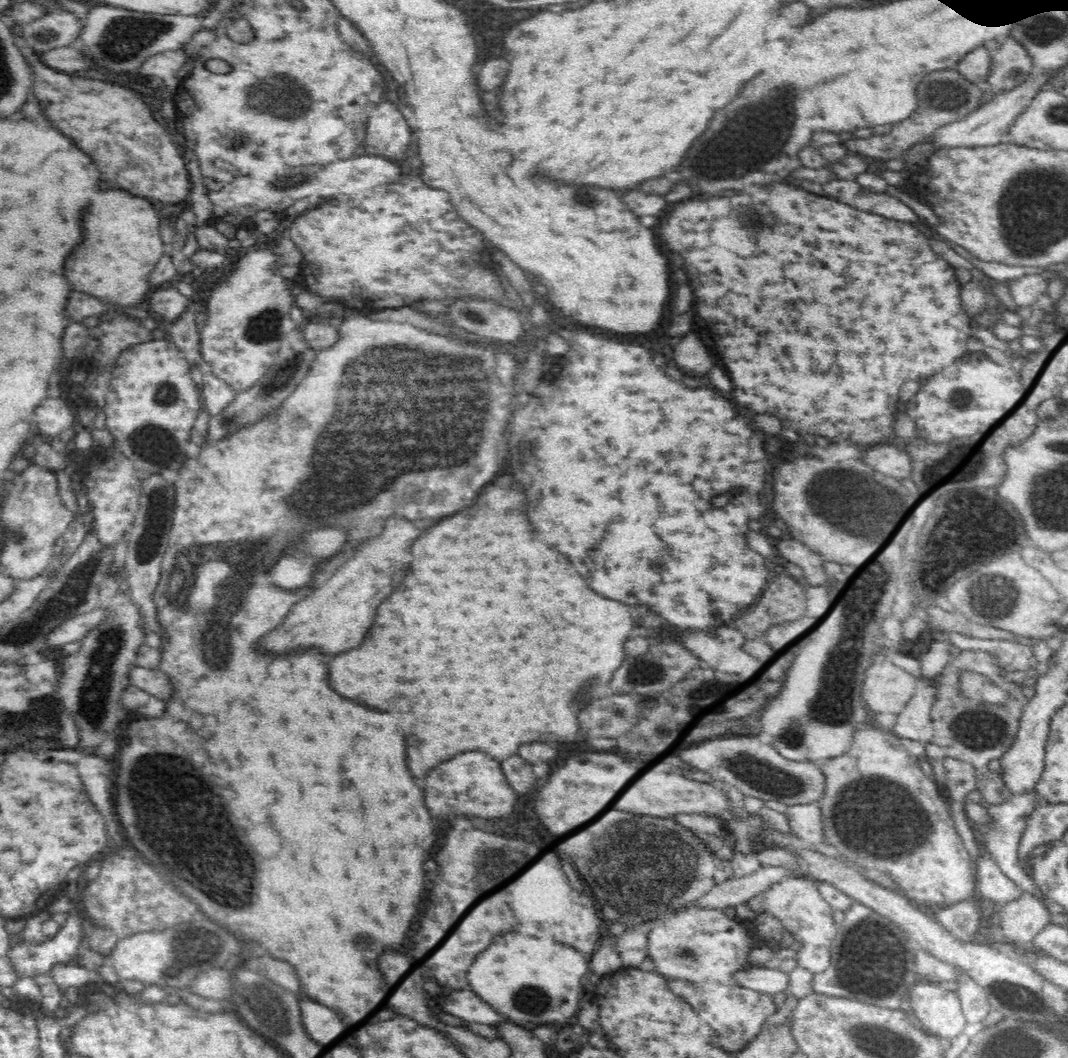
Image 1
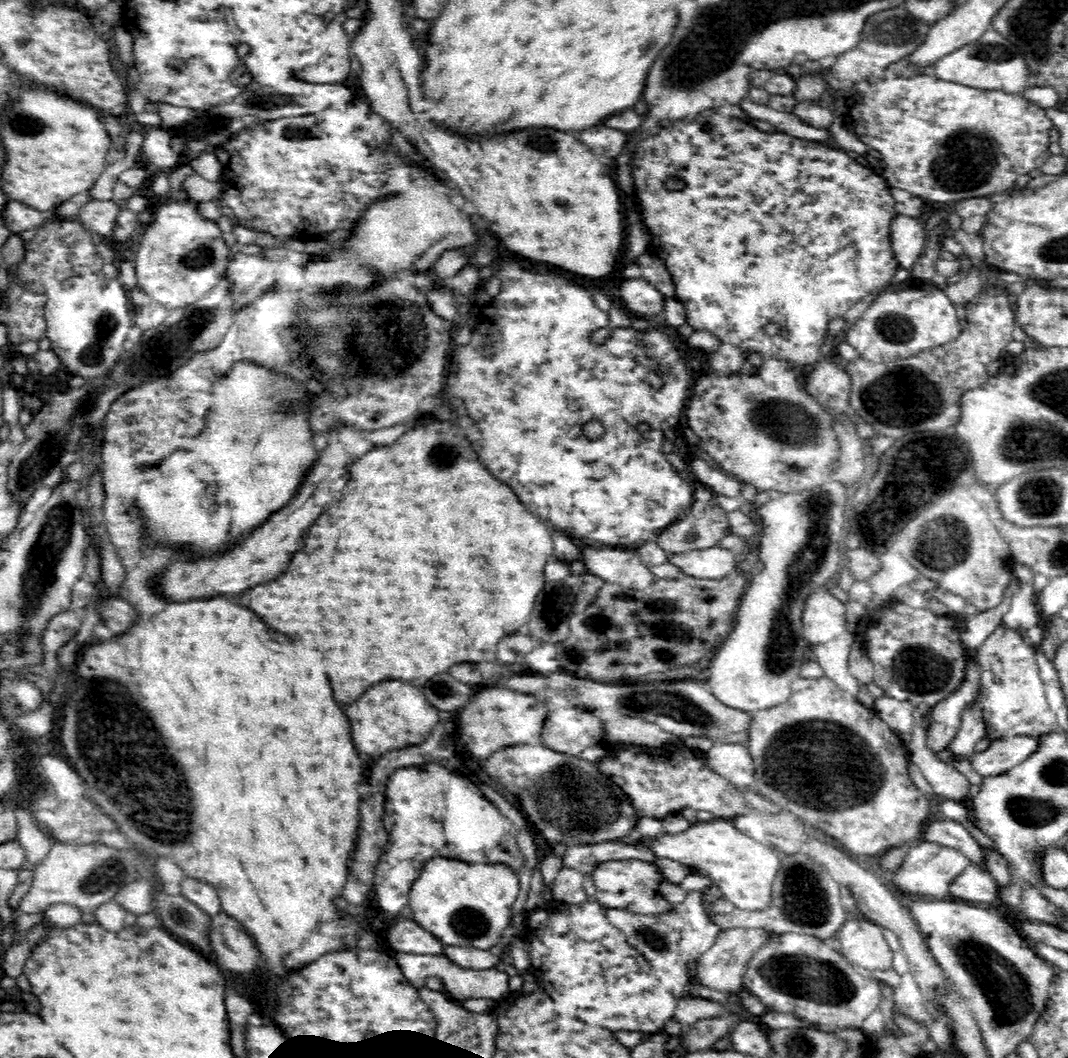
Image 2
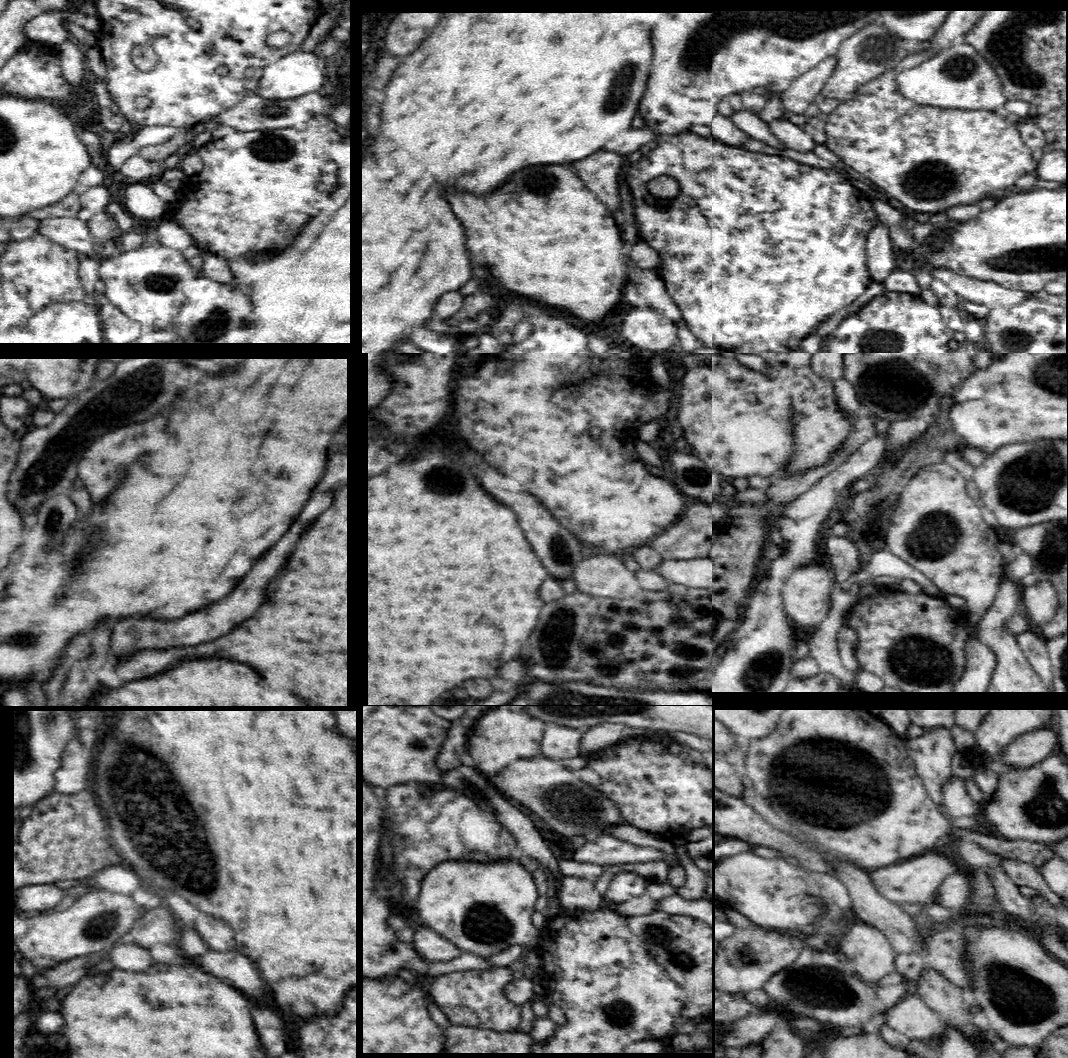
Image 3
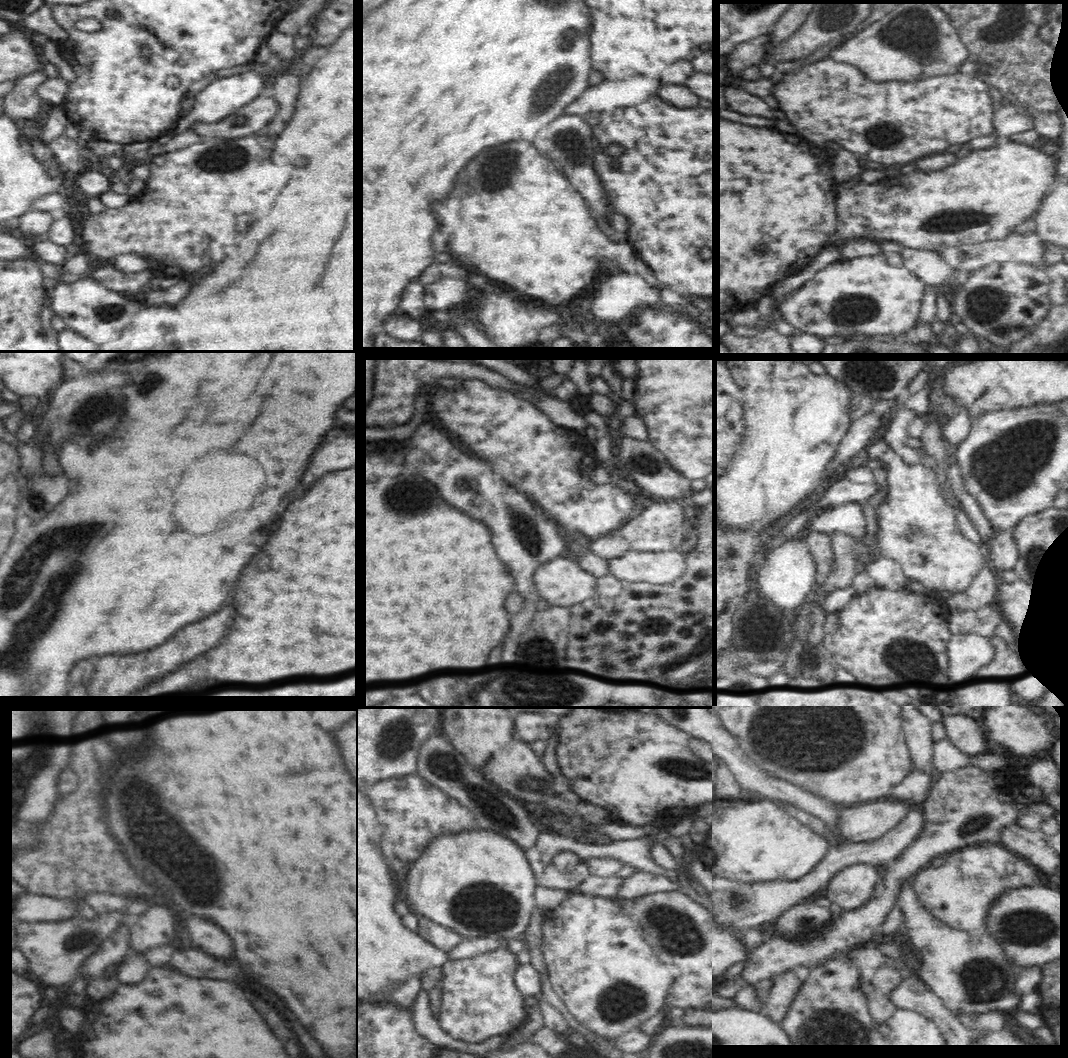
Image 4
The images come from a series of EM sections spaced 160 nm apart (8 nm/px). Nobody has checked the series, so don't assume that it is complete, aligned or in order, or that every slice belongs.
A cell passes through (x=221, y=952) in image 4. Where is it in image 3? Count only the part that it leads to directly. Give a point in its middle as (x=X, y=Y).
(x=218, y=935)

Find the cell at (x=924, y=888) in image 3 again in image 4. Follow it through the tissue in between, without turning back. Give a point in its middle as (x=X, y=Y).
(x=871, y=822)

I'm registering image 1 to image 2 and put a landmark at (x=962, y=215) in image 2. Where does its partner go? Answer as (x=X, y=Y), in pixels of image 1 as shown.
(x=1025, y=287)

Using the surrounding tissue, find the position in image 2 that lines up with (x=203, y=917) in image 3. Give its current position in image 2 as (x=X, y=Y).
(x=184, y=887)

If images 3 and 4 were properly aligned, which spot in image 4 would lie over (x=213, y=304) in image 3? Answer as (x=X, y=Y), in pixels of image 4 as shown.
(x=178, y=320)

